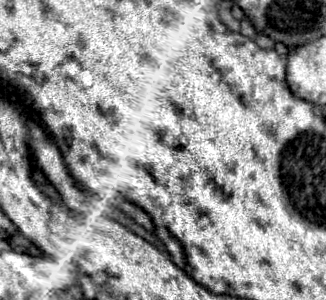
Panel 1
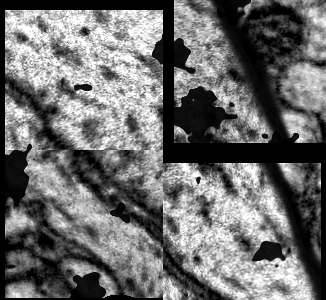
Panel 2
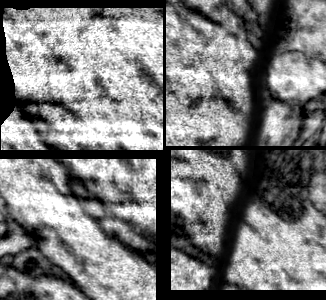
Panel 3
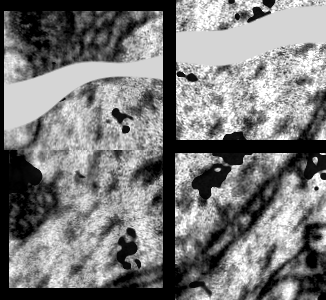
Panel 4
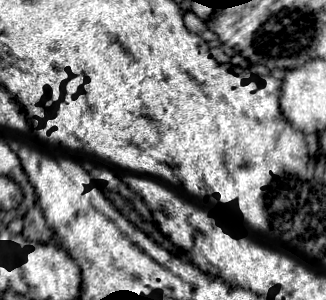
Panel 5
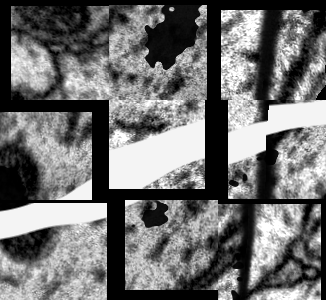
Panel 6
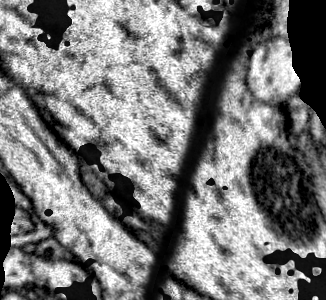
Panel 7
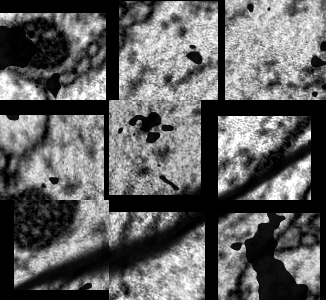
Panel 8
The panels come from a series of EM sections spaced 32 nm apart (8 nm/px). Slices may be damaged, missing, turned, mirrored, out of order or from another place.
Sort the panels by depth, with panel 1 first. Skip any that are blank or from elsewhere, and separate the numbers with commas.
1, 8, 5, 6, 7, 3, 2, 4

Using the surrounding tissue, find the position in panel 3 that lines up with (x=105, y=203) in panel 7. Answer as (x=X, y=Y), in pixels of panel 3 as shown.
(x=98, y=221)

